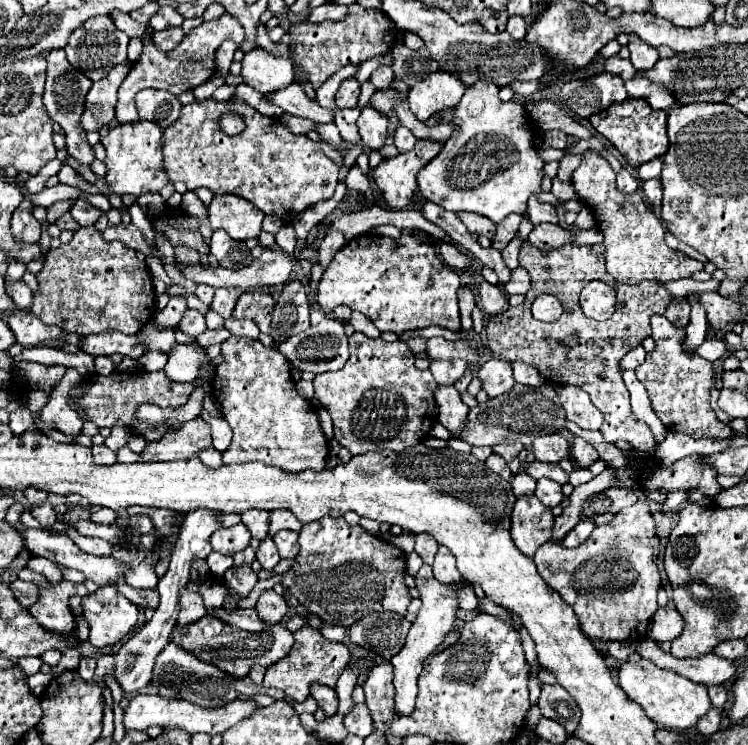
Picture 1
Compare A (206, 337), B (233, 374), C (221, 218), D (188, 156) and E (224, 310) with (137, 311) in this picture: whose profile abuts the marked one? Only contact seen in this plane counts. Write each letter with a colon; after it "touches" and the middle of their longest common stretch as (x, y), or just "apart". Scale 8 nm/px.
A: apart
B: apart
C: apart
D: apart
E: apart

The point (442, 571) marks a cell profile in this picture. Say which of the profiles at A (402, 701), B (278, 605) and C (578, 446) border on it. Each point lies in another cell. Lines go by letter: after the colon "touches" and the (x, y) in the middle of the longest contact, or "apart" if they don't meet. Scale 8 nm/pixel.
A: touches (439, 580)
B: apart
C: apart

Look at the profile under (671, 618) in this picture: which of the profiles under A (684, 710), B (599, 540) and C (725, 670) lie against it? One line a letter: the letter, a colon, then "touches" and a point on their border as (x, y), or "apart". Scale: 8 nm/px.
A: apart
B: touches (651, 620)
C: touches (653, 640)

